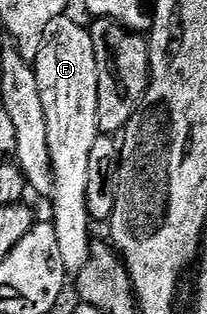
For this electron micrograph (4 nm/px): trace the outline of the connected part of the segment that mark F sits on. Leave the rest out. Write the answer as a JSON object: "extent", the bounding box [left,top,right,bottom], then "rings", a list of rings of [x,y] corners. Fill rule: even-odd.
{"extent":[35,16,99,276],"rings":[[[62,16],[51,20],[51,24],[47,24],[47,28],[41,37],[41,47],[37,53],[35,69],[37,71],[37,79],[39,80],[39,92],[43,96],[43,113],[47,115],[47,144],[49,145],[51,162],[53,164],[53,192],[51,195],[51,201],[53,201],[53,215],[51,215],[51,221],[55,228],[55,236],[59,239],[59,253],[63,255],[63,268],[65,269],[65,273],[69,276],[76,276],[79,271],[84,268],[89,259],[89,247],[91,245],[89,226],[91,227],[91,219],[89,209],[87,208],[87,168],[91,161],[91,148],[99,136],[97,129],[97,101],[99,100],[99,76],[97,72],[99,69],[99,60],[95,56],[95,44],[93,43],[93,37],[89,35],[88,29],[86,29],[84,25],[81,27],[79,23],[72,22],[69,16]]]}

